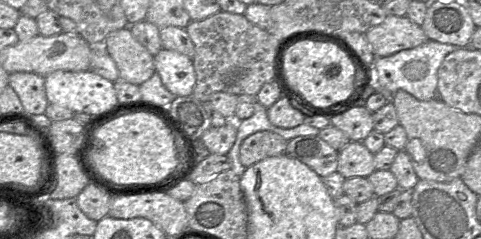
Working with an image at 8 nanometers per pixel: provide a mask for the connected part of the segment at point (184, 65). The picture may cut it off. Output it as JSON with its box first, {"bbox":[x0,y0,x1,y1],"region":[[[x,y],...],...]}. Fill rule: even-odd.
{"bbox":[154,48,196,96],"region":[[[163,48],[154,56],[154,62],[155,71],[172,94],[175,96],[192,95],[196,83],[192,57]]]}

